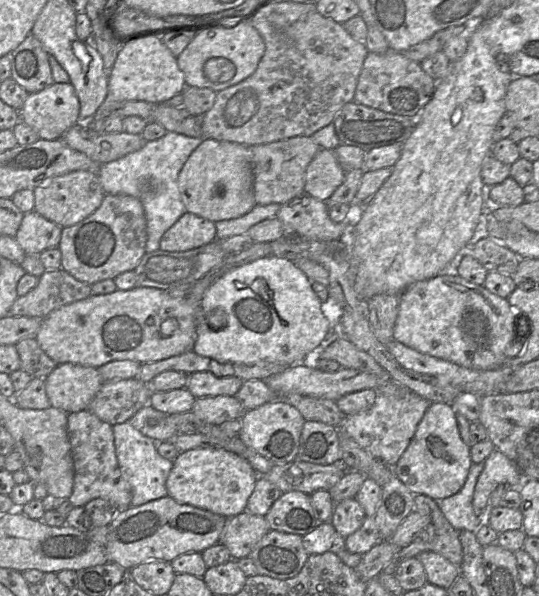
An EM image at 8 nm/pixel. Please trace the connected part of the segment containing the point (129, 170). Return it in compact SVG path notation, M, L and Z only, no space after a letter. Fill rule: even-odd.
M167 132L157 140L147 141L135 152L99 165L97 174L105 194L132 196L142 203L147 225L146 253L159 250L163 234L186 212L178 177L185 162L202 141L203 138Z

